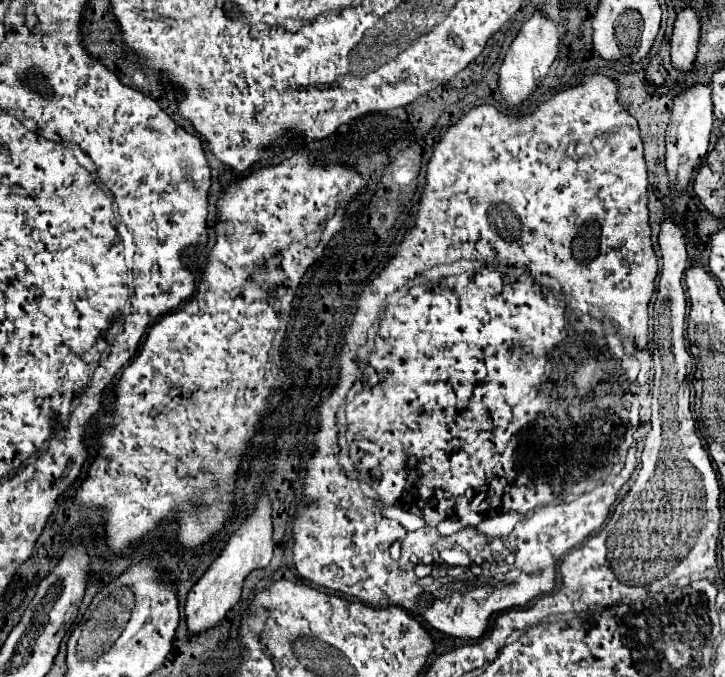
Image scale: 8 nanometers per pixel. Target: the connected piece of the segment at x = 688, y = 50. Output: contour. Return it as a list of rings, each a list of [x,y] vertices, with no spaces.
[[[684,6],[674,22],[672,34],[672,66],[688,72],[696,58],[700,38],[700,14],[692,6]]]

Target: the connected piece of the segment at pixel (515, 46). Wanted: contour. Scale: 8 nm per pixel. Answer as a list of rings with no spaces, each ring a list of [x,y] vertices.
[[[538,14],[536,20],[524,22],[520,28],[520,34],[514,38],[504,64],[500,68],[500,92],[506,98],[510,106],[518,106],[524,102],[540,84],[540,80],[548,74],[548,68],[558,56],[560,50],[560,40],[566,36],[566,24],[564,22],[554,22],[544,14]]]

